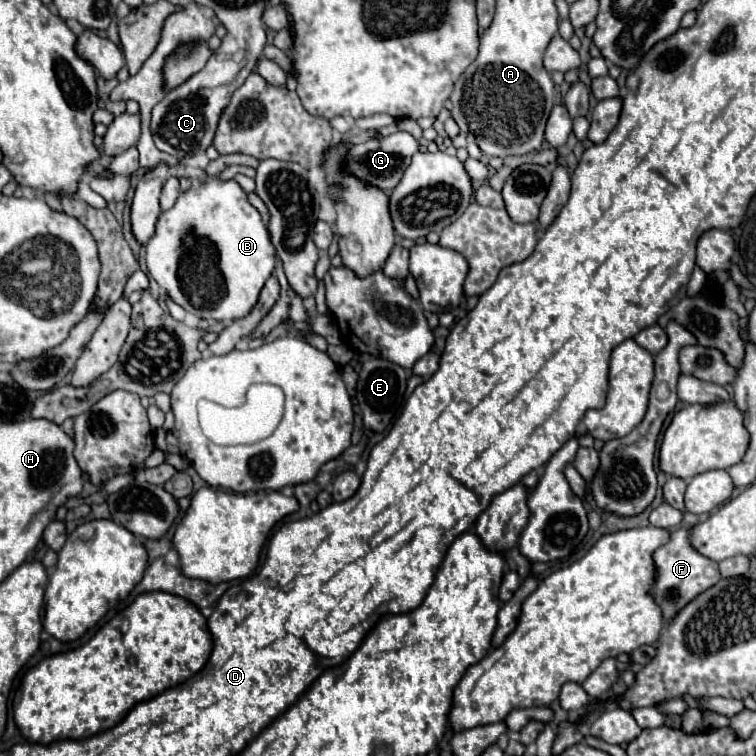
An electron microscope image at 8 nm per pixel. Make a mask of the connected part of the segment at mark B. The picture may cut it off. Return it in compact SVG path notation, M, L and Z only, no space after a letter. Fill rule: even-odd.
M210 178L204 184L180 194L178 202L160 214L154 236L146 242L146 266L150 276L166 288L168 296L184 310L214 320L236 320L250 314L258 294L272 274L276 250L258 210L248 202L246 192L236 180Z

